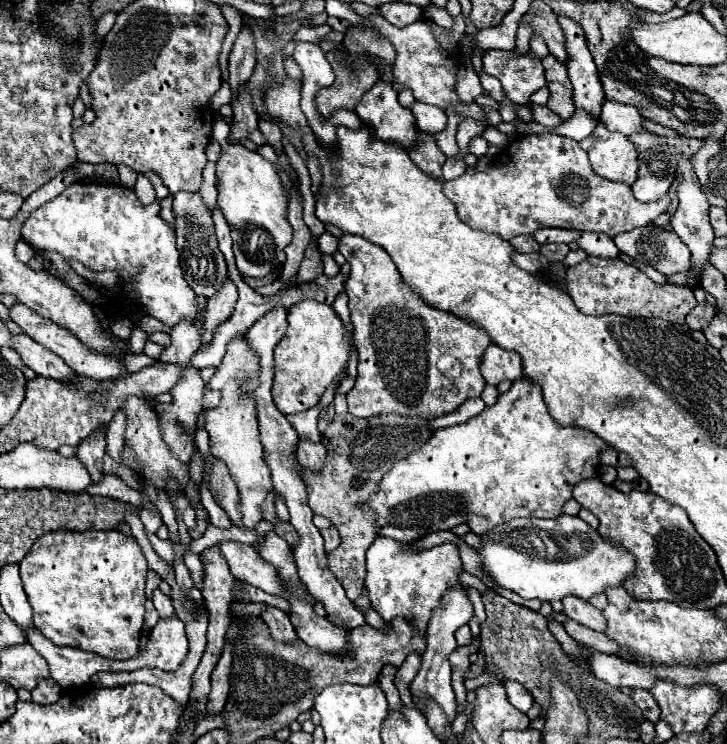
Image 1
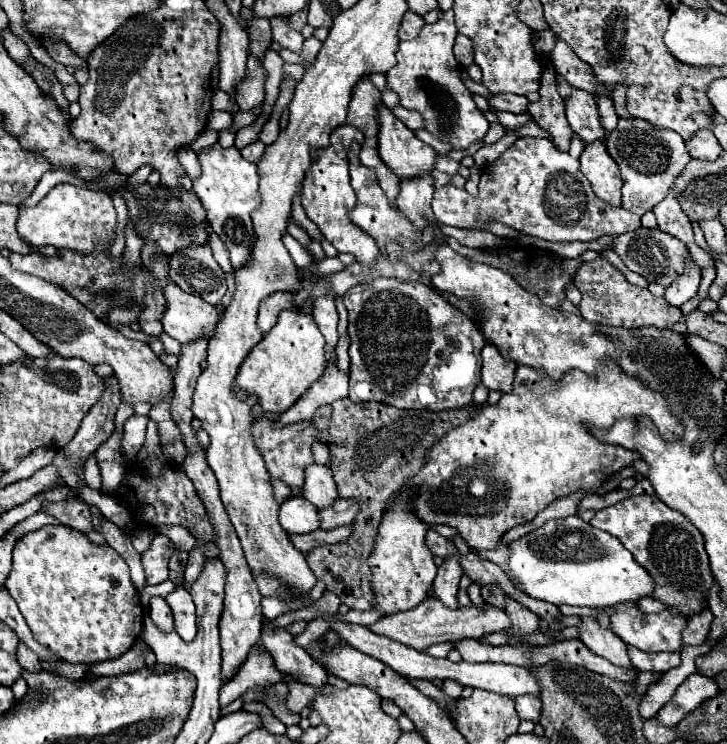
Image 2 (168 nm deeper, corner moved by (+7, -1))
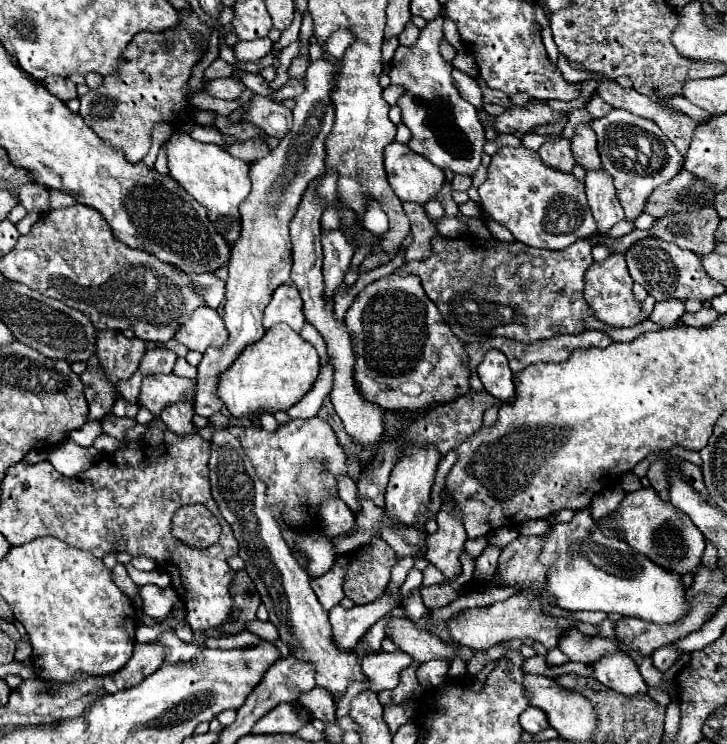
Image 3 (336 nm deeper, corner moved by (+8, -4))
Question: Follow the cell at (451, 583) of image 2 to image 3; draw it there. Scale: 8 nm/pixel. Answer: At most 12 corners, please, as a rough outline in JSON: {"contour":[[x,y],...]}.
{"contour":[[440,508],[426,558],[454,582],[468,536],[452,510]]}

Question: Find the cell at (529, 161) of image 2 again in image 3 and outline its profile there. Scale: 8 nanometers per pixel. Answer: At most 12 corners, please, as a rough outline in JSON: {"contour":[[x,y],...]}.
{"contour":[[500,148],[484,212],[532,248],[598,232],[584,182]]}

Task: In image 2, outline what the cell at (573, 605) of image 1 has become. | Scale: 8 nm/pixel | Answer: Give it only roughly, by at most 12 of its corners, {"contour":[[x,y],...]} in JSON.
{"contour":[[583,617],[579,639],[617,667],[633,667],[613,631]]}

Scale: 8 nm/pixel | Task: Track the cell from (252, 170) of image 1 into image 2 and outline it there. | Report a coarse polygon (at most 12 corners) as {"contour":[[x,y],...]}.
{"contour":[[219,143],[197,151],[193,191],[237,269],[255,243],[257,165]]}

